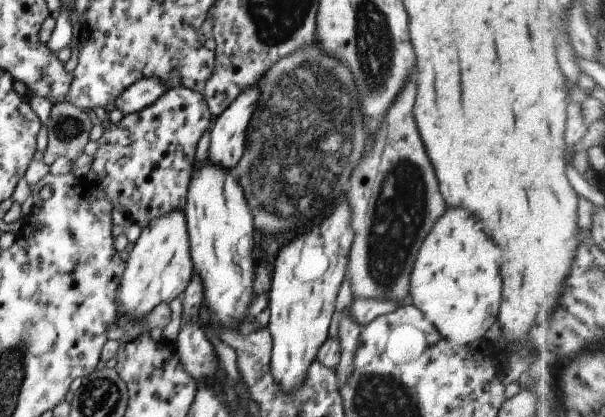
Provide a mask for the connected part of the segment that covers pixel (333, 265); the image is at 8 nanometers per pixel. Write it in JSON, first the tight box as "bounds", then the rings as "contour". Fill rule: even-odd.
{"bounds":[267,196,352,394],"contour":[[[343,196],[327,218],[311,230],[285,242],[275,256],[271,286],[267,293],[267,332],[271,339],[270,371],[285,394],[293,393],[302,385],[307,367],[315,360],[318,348],[328,337],[333,304],[345,276],[352,240],[350,208]]]}

